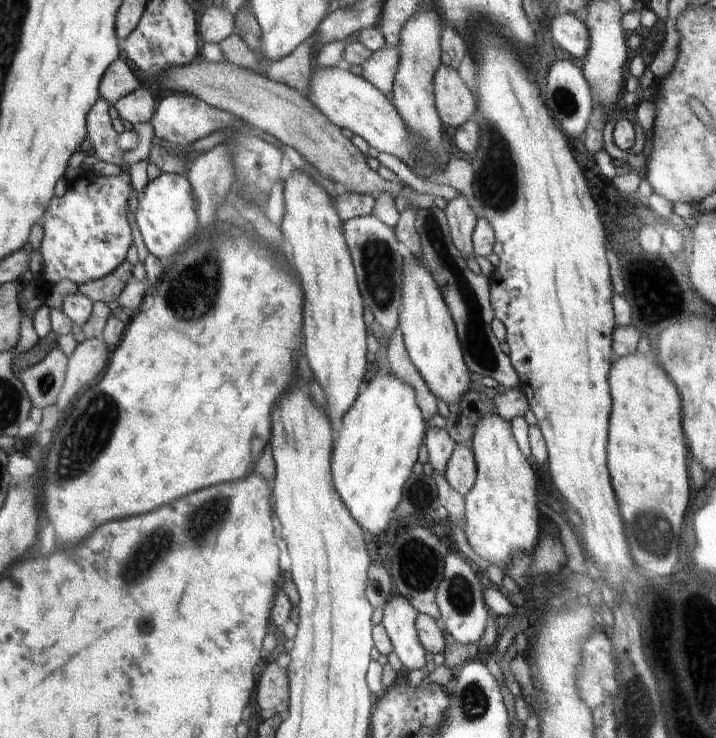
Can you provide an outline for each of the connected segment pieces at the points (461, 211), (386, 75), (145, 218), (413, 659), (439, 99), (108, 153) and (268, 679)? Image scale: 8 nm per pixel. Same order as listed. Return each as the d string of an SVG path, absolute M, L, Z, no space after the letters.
M466 195L456 196L453 200L444 204L445 212L451 237L456 250L462 254L462 258L474 257L472 250L472 233L477 223L476 214L470 207Z
M384 47L382 50L377 50L372 53L372 56L361 64L361 77L374 85L374 88L379 88L385 96L390 96L393 92L393 79L400 62L400 48Z
M162 172L160 176L150 180L146 194L139 200L135 213L137 224L145 240L145 244L158 260L175 257L180 254L180 248L188 244L196 234L196 196L192 196L192 185L188 184L186 176L178 176Z
M395 593L384 606L381 622L388 633L393 646L393 652L405 666L406 673L420 670L426 662L424 645L416 630L417 610L404 598Z
M441 64L433 79L436 107L444 124L461 127L477 112L477 102L456 68Z
M100 98L92 112L88 115L89 136L99 160L117 164L120 168L124 164L125 151L120 146L120 133L114 126L114 119L110 116L112 104L106 98Z
M275 662L266 666L258 682L258 704L262 708L274 710L274 714L278 715L288 710L289 680L286 668L278 666Z

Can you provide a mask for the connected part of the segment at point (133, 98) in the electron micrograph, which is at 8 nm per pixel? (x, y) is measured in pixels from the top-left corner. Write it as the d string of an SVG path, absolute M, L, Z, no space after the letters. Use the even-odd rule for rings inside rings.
M142 87L134 94L122 98L116 107L120 117L134 125L150 122L154 116L156 105L157 101L154 102L150 90Z

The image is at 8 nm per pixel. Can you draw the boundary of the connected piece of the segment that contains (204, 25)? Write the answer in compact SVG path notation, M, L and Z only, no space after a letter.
M210 1L210 7L206 8L200 20L204 43L220 44L234 33L235 18L220 2Z

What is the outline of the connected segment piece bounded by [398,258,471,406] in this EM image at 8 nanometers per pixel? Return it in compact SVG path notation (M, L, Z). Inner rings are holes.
M421 260L403 262L402 268L402 306L398 318L398 326L403 334L403 340L412 364L421 374L437 400L456 404L458 400L470 391L470 374L462 358L462 348L458 344L456 328L452 315L442 292L434 282L432 274Z

